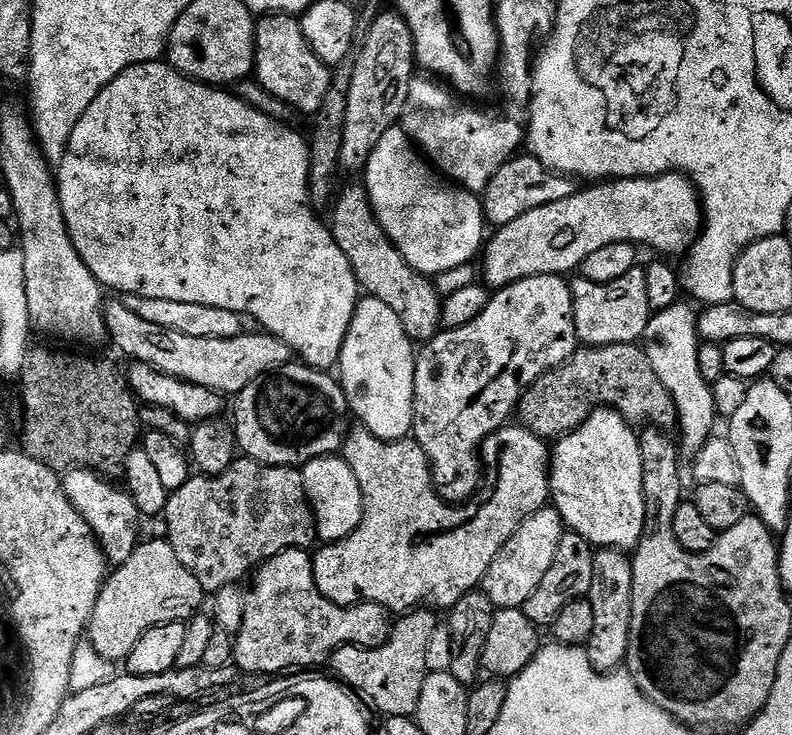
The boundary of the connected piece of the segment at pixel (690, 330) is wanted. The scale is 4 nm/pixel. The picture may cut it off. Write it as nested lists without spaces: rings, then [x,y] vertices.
[[[678,302],[674,306],[670,306],[666,310],[655,313],[649,319],[646,330],[642,337],[642,347],[644,352],[650,358],[650,366],[654,366],[654,374],[658,374],[658,378],[662,382],[662,386],[666,386],[666,390],[674,398],[674,406],[678,417],[678,433],[680,432],[679,443],[684,443],[683,451],[689,454],[695,454],[700,451],[707,440],[712,439],[714,429],[712,427],[718,423],[716,415],[716,407],[714,406],[714,394],[712,393],[712,385],[706,382],[706,378],[702,378],[702,370],[698,366],[698,350],[702,343],[698,331],[698,312],[692,309],[691,303]]]

